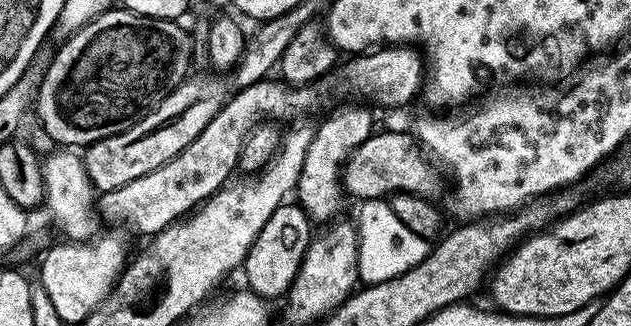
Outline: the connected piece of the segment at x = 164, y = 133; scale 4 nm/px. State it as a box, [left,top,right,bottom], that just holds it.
[81,75,229,193]

